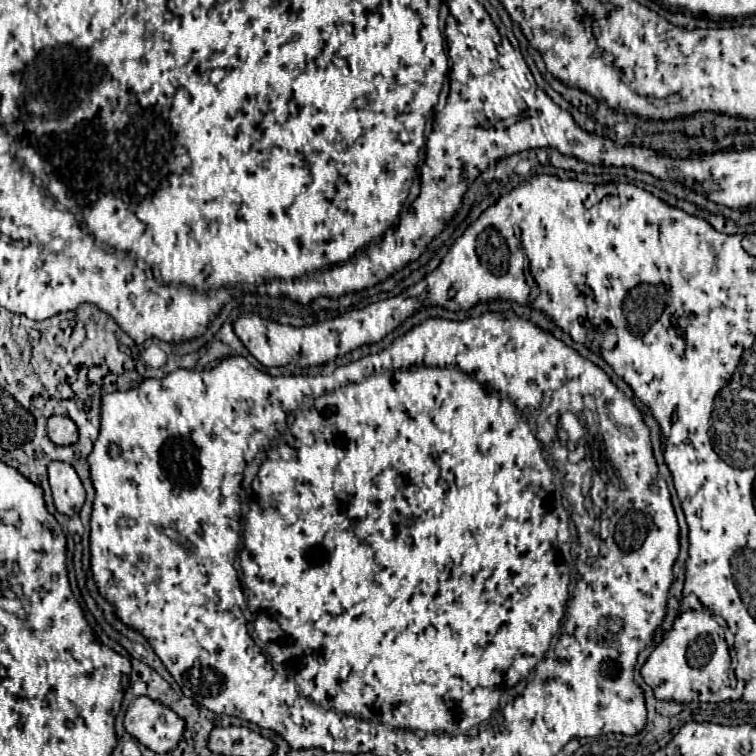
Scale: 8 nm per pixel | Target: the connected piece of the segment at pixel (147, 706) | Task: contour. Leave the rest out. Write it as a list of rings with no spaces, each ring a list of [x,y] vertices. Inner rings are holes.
[[[136,697],[126,711],[124,727],[154,753],[168,753],[180,743],[186,721],[160,701]]]

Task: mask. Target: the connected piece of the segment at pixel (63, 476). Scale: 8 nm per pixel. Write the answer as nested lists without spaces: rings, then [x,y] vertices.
[[[52,461],[48,467],[48,475],[56,509],[68,517],[78,515],[86,495],[84,495],[84,485],[76,475],[74,467],[70,467],[64,461]]]

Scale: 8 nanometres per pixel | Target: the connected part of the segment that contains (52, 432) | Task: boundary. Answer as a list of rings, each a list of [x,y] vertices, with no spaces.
[[[54,415],[48,419],[48,437],[56,445],[74,445],[78,441],[76,423],[70,417]]]

